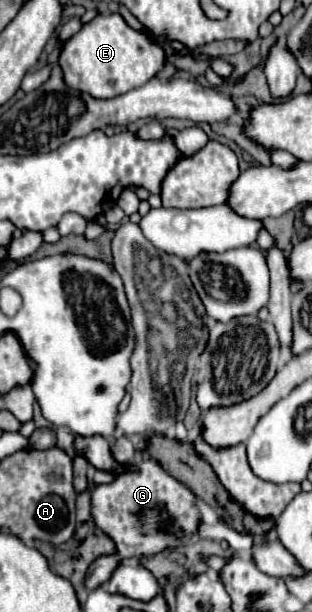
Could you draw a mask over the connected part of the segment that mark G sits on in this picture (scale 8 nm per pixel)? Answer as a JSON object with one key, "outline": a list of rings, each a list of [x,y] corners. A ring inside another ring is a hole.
{"outline":[[[151,456],[127,464],[125,472],[117,474],[113,482],[97,484],[91,496],[91,516],[95,526],[115,542],[115,552],[99,556],[89,566],[85,578],[89,590],[107,582],[113,568],[117,568],[125,558],[143,558],[163,550],[175,550],[185,542],[185,538],[193,538],[199,528],[195,496],[183,492],[183,484],[167,474]]]}

